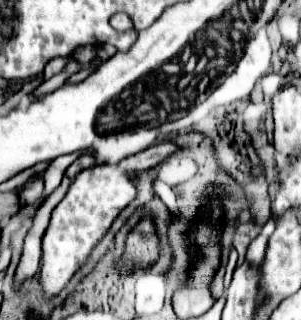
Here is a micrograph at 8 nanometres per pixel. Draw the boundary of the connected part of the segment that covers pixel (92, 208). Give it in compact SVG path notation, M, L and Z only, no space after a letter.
M164 140L138 154L122 158L114 164L96 164L76 174L70 190L66 192L62 202L52 210L50 226L42 238L42 266L38 276L40 276L44 300L52 300L72 280L72 276L86 264L88 256L102 240L102 236L110 230L110 226L120 216L120 212L130 202L136 200L138 190L136 190L134 174L158 166L160 160L166 160L170 154L178 150L180 146L174 140Z

